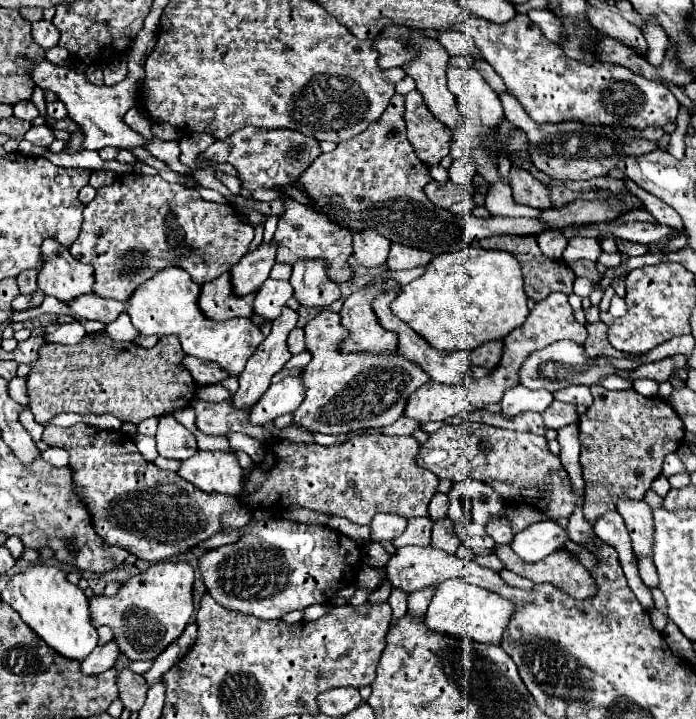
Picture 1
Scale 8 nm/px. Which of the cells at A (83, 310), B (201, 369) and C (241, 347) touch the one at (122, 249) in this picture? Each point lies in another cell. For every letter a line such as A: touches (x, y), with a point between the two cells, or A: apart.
A: touches (109, 298)
B: apart
C: touches (159, 272)

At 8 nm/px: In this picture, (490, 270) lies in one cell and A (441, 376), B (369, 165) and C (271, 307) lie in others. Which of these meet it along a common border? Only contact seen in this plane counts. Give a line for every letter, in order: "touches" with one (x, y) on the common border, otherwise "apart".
A: touches (420, 334)
B: touches (456, 250)
C: apart

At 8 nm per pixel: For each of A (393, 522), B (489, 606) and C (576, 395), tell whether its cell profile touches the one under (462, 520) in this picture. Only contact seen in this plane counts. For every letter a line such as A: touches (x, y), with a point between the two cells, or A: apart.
A: apart
B: apart
C: apart

